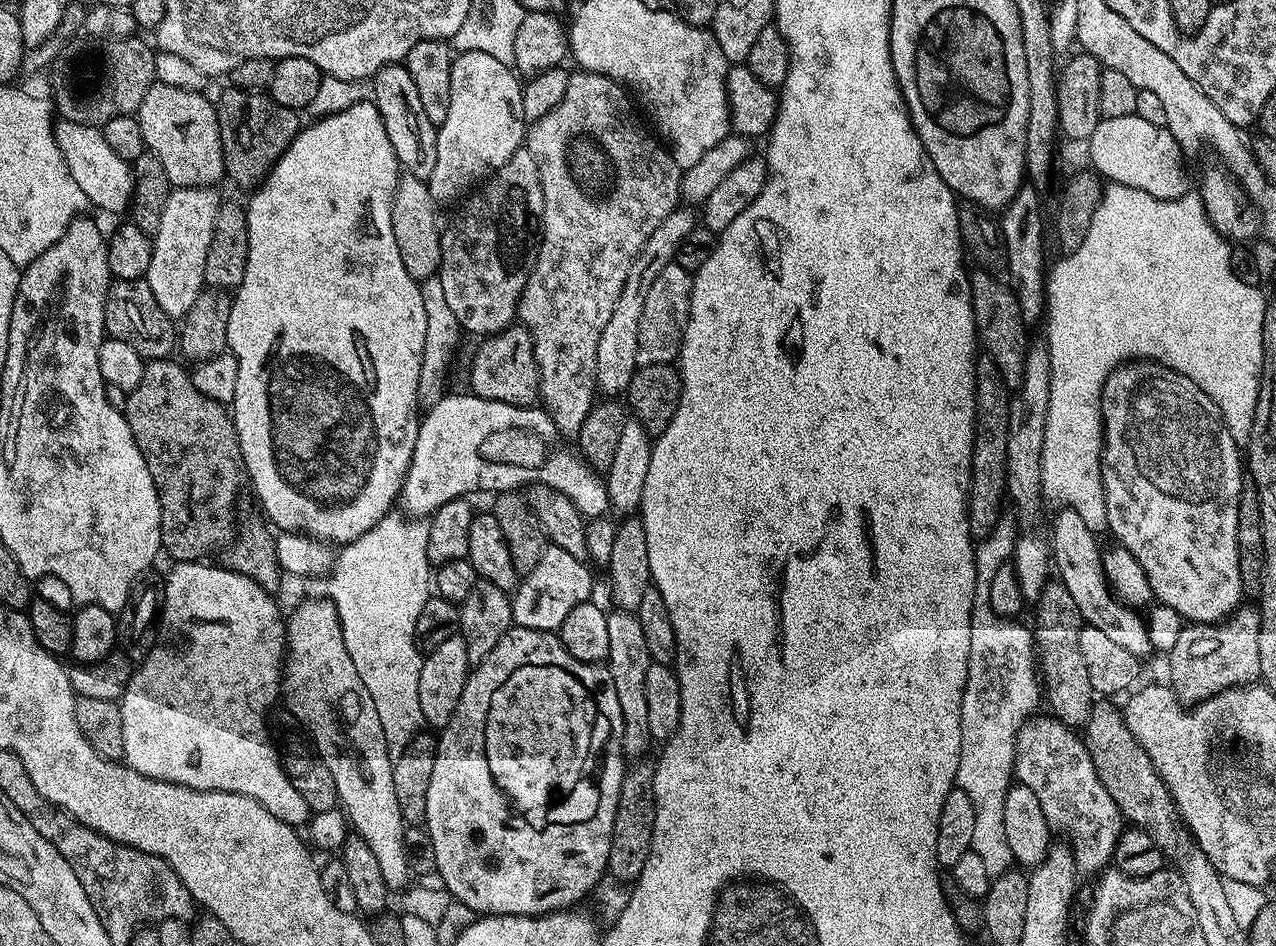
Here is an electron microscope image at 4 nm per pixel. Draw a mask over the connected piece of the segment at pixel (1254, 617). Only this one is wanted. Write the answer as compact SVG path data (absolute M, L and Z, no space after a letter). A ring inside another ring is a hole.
M1240 606L1231 616L1214 624L1189 623L1184 626L1178 634L1178 642L1166 652L1167 679L1178 699L1191 706L1227 688L1257 683L1260 680L1259 633L1260 610L1256 606Z

